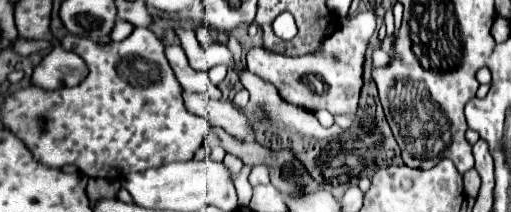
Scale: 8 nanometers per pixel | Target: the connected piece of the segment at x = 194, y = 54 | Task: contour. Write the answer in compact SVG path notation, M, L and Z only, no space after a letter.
M174 28L176 38L180 38L182 50L188 56L188 62L192 68L196 70L210 70L216 64L224 64L224 66L232 66L232 56L224 46L208 46L202 48L194 36L192 30L184 30L184 28Z

